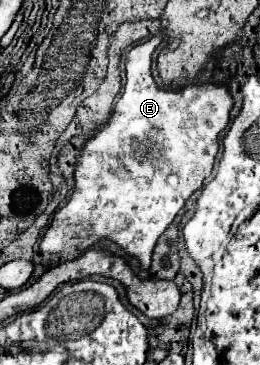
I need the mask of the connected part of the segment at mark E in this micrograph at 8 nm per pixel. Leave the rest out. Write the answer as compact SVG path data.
M163 34L149 38L143 44L137 44L127 54L127 84L113 108L109 124L99 130L93 138L85 142L81 154L75 162L75 184L71 196L47 228L41 238L41 254L61 254L65 258L75 258L85 250L93 248L99 240L115 242L125 254L137 258L141 270L149 272L153 248L159 236L173 222L177 212L183 208L187 198L203 186L203 180L213 170L213 160L219 150L219 134L227 128L233 98L225 84L207 80L205 84L191 84L183 90L165 90L161 88L153 74L153 52L163 42Z

